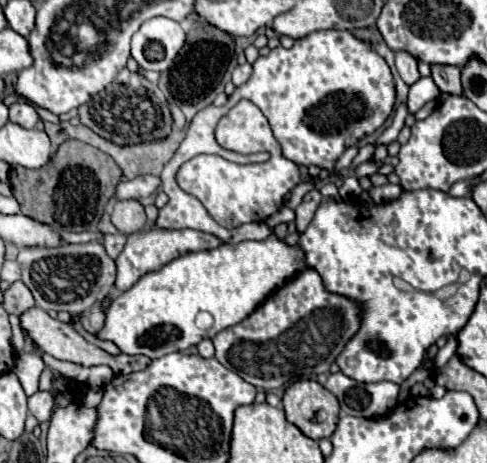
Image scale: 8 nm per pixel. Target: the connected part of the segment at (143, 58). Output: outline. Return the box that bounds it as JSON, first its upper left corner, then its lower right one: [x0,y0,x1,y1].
[131,18,185,72]

